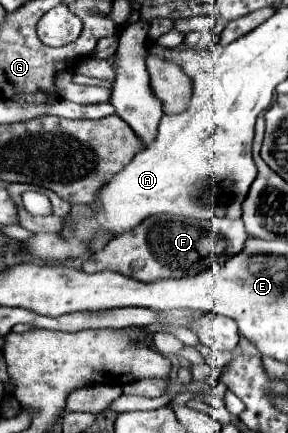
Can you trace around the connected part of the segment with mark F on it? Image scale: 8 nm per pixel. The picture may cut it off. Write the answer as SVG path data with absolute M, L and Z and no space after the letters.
M159 213L143 219L137 227L113 237L107 247L95 253L91 259L83 263L83 271L97 273L97 271L119 271L123 275L131 275L139 281L155 281L167 277L183 277L195 275L209 267L209 247L211 247L211 267L223 265L225 259L239 253L247 233L241 221L231 219L187 219L169 213Z

